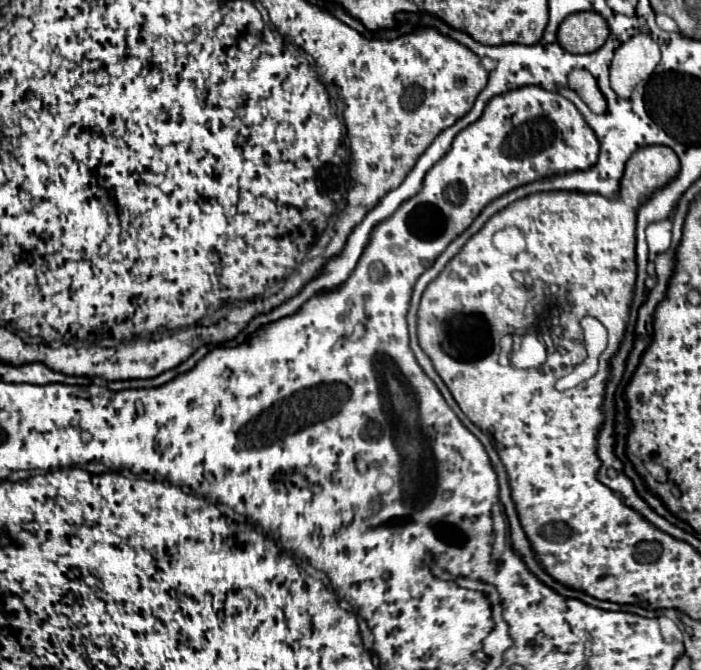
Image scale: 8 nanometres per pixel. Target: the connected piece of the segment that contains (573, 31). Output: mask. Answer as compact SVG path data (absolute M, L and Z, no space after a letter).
M583 11L563 19L557 31L559 45L569 53L593 53L607 39L607 23L599 13Z

